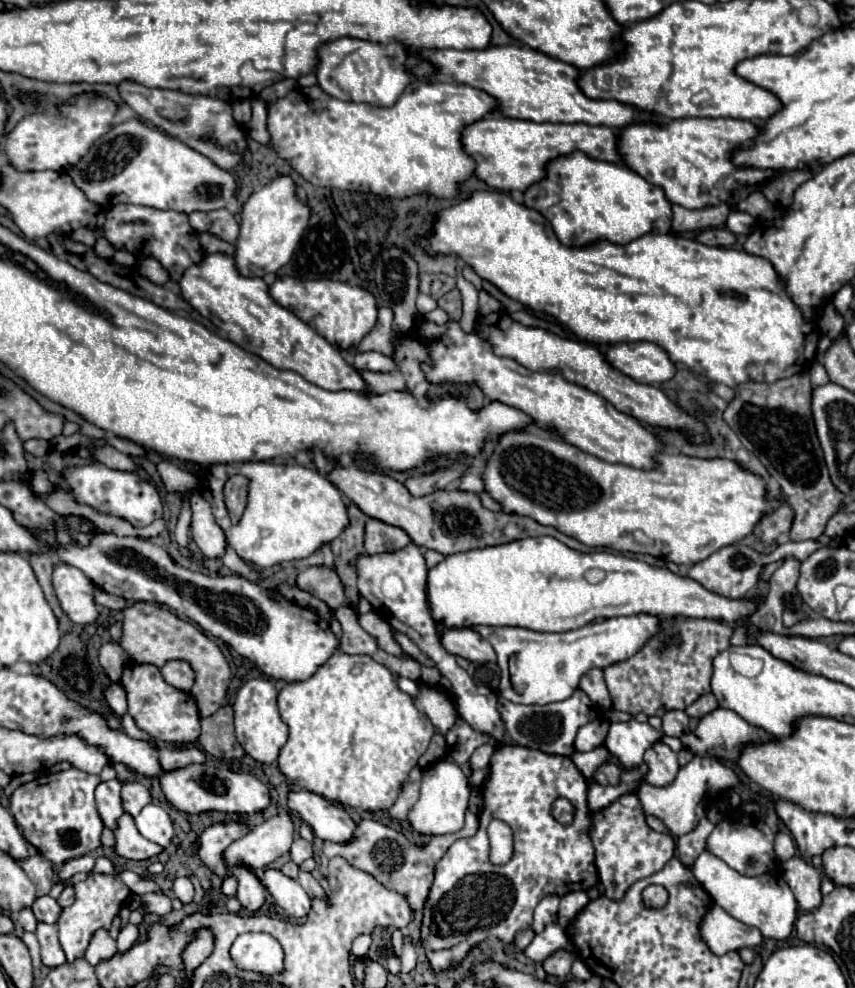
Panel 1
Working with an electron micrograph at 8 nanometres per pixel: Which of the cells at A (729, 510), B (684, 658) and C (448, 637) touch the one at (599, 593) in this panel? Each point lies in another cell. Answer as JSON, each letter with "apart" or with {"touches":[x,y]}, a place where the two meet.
{"A":{"touches":[615,552]},"B":{"touches":[696,617]},"C":{"touches":[457,626]}}

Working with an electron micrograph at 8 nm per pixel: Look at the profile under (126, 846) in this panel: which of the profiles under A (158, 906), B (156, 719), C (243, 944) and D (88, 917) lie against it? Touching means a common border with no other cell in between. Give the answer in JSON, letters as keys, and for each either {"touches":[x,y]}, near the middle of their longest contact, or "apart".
{"A":"apart","B":"apart","C":"apart","D":"apart"}

